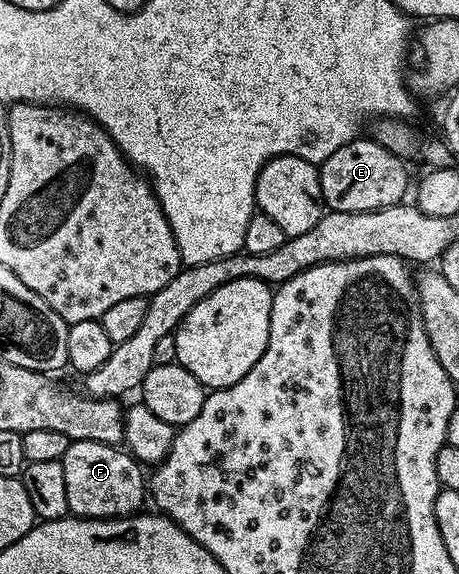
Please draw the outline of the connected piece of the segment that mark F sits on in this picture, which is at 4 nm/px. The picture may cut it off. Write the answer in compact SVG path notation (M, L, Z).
M72 441L63 456L65 496L76 517L130 517L144 508L143 496L149 493L144 466L126 448L89 441Z

